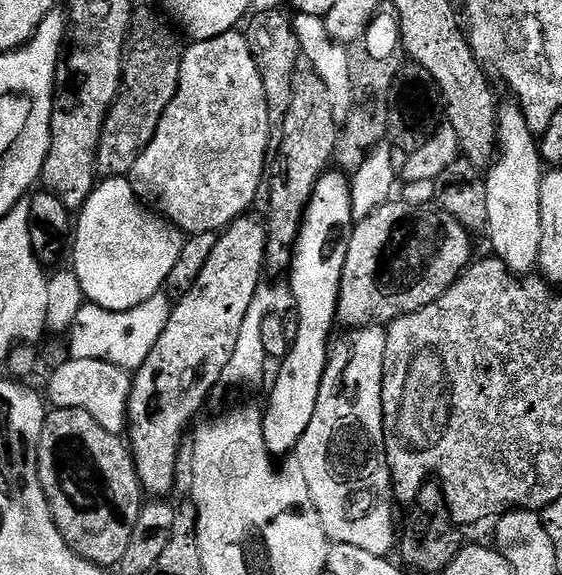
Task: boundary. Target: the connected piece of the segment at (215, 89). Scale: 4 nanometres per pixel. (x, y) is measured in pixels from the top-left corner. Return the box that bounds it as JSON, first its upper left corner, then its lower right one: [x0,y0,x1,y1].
[130,31,268,234]

